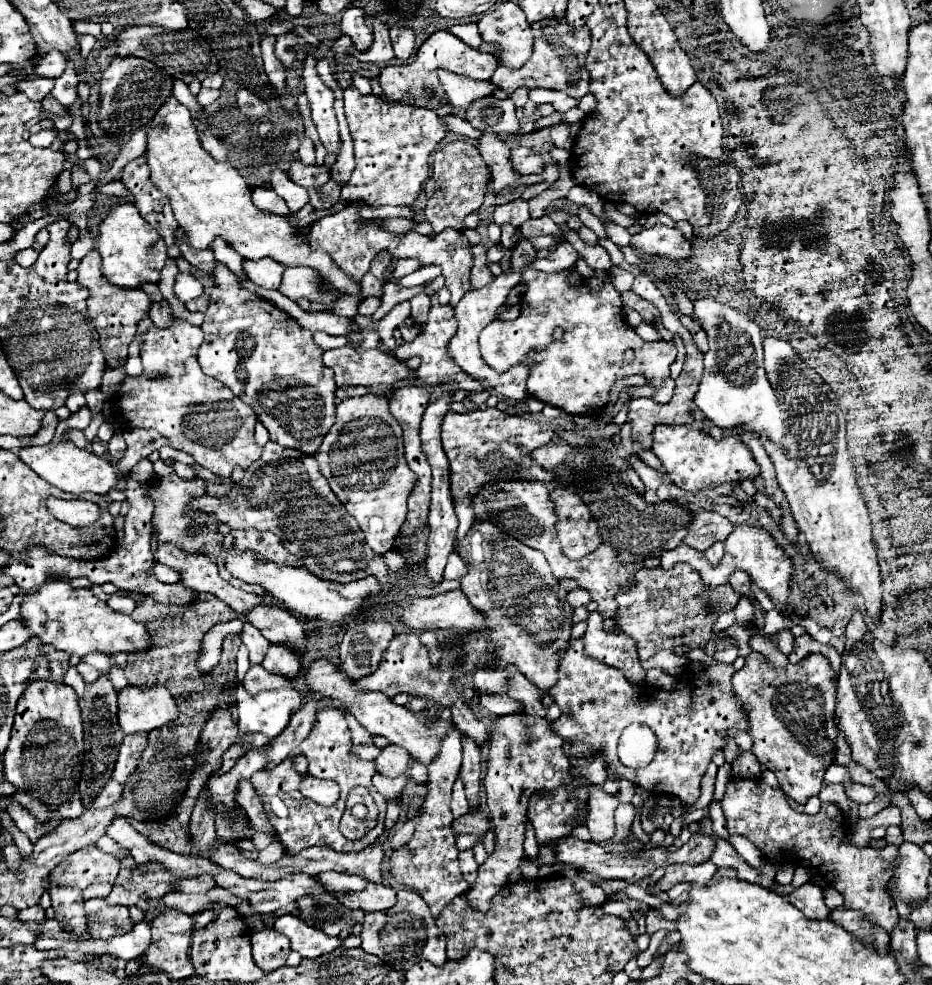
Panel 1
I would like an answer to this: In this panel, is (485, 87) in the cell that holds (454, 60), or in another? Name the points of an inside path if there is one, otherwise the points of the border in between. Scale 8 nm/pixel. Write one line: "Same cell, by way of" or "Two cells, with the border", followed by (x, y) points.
Two cells, with the border (442, 90), (439, 84), (438, 69), (469, 76), (469, 78), (477, 80), (490, 80)

